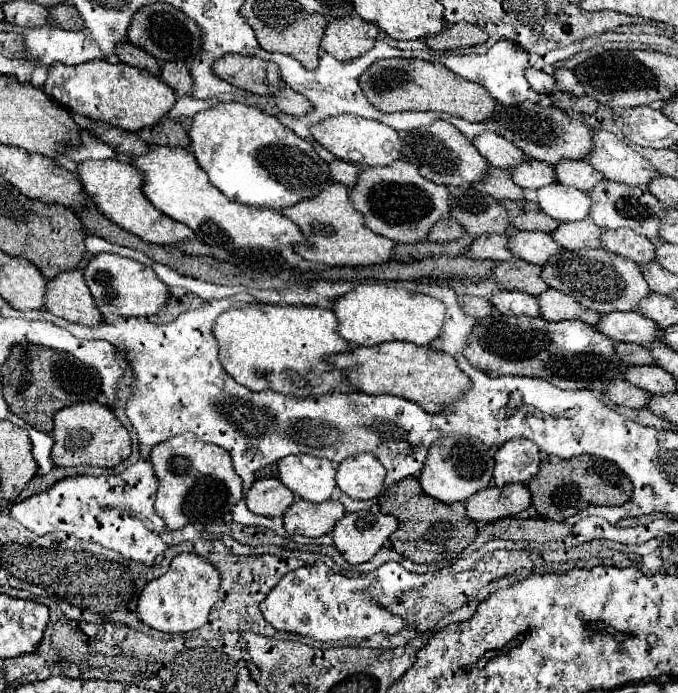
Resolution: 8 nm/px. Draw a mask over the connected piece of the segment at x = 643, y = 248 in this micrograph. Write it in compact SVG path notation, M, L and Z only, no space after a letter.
M602 229L602 247L638 265L654 261L654 245L632 229Z

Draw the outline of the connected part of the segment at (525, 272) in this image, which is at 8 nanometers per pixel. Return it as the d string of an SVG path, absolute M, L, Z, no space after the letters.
M500 261L494 267L494 279L506 291L524 291L534 297L548 289L540 279L540 267L524 261Z

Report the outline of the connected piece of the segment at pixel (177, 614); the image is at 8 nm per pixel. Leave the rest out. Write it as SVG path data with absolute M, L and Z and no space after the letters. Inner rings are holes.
M180 553L172 559L170 569L158 577L146 583L138 597L138 617L150 625L152 629L164 631L164 633L188 633L202 623L208 621L208 613L218 601L220 591L220 573L206 561L204 557L198 557L196 553Z

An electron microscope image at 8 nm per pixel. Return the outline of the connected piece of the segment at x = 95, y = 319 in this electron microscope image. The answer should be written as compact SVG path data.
M68 269L58 273L54 279L48 279L44 307L52 315L82 325L98 325L102 321L102 315L96 309L90 289L84 283L82 269Z

